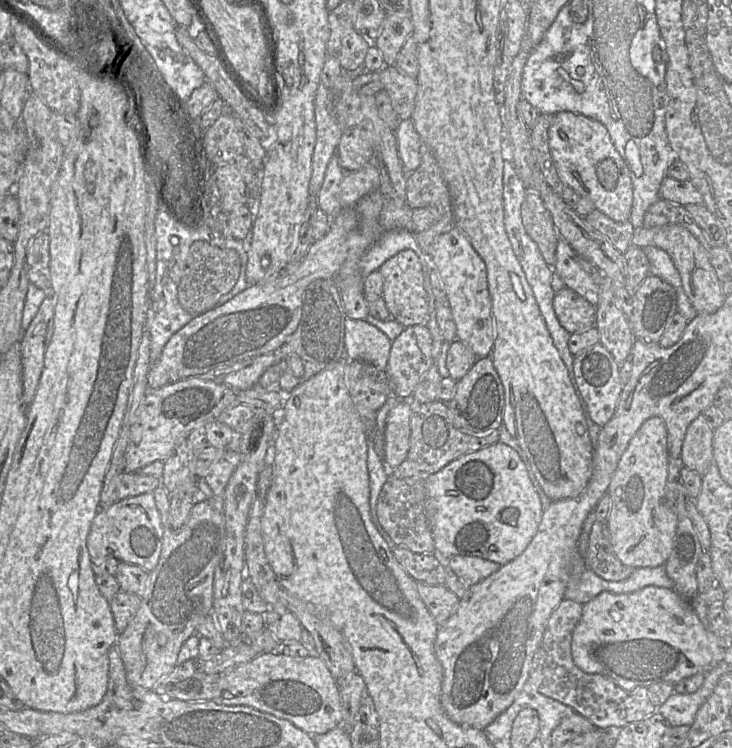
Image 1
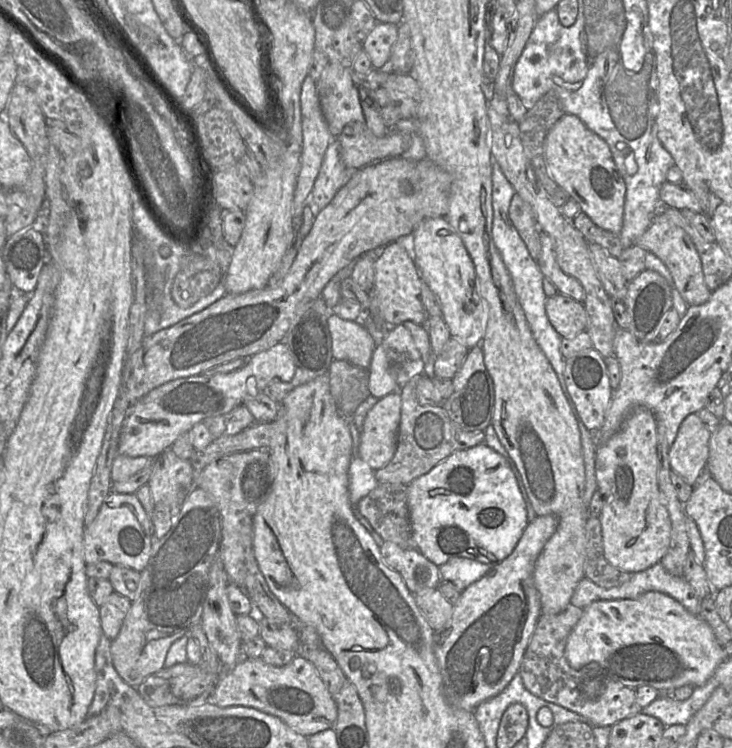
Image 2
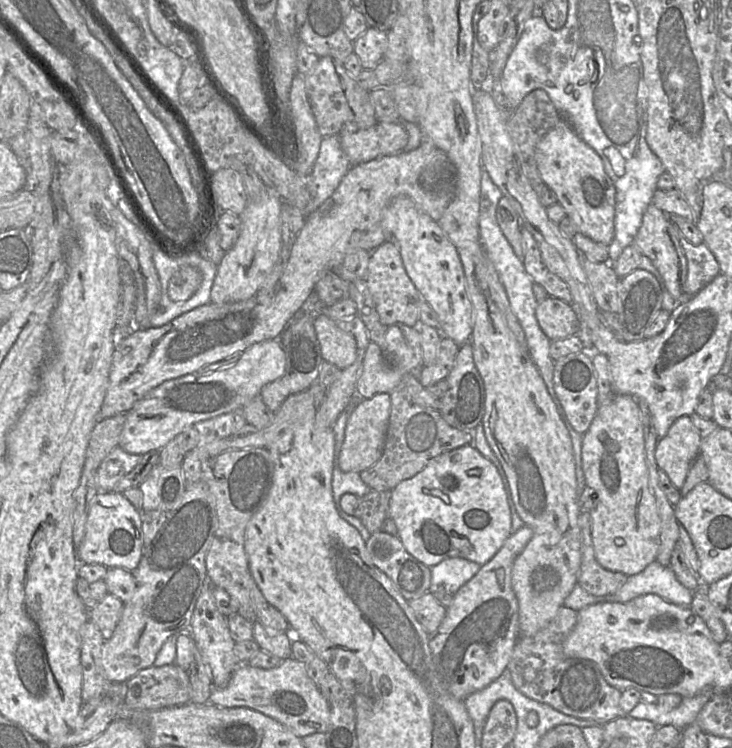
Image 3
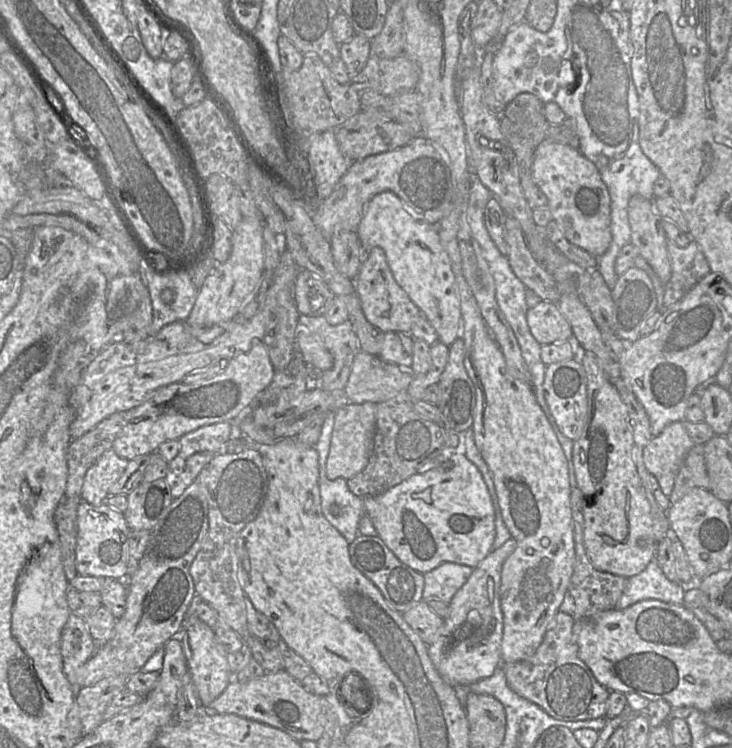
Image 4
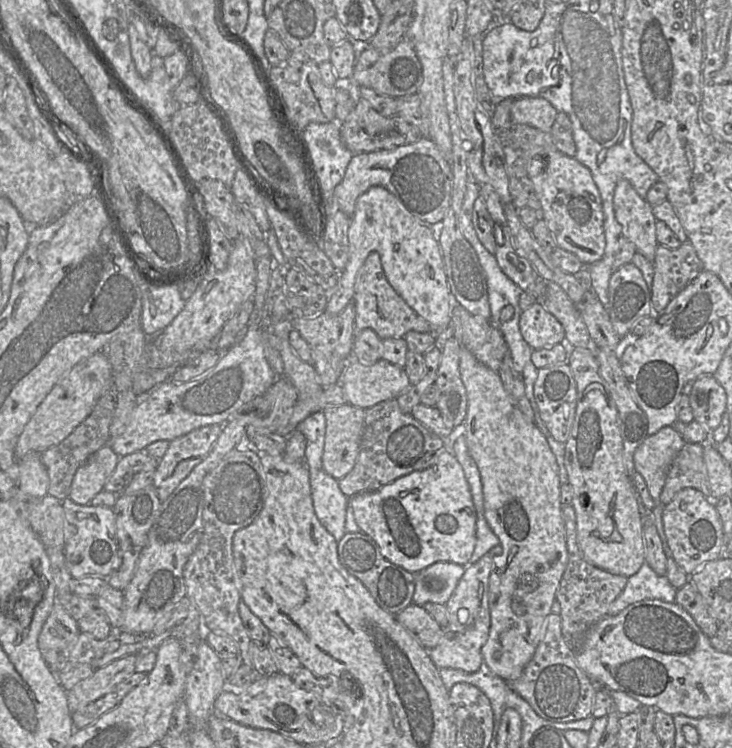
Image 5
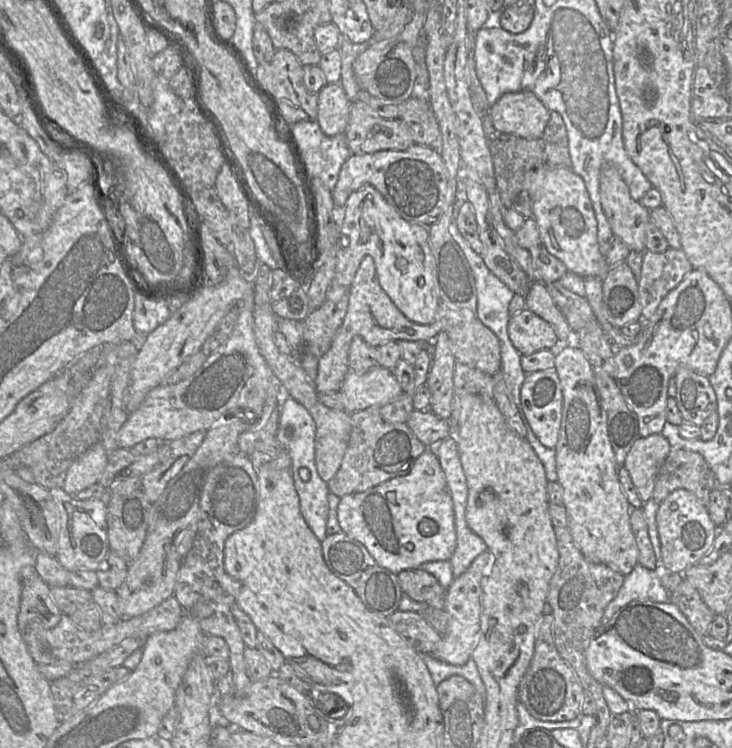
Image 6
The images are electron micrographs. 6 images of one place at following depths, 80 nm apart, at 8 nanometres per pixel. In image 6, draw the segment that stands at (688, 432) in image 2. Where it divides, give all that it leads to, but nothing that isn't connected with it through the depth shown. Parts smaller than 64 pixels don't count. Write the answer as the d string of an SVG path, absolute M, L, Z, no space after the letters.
M661 433L640 437L627 453L623 467L628 471L643 503L653 498L656 477L671 446Z

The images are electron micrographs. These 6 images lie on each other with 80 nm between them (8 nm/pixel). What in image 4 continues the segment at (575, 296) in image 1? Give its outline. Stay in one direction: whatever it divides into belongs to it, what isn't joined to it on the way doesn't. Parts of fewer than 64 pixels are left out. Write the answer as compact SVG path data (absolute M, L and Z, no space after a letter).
M541 301L527 312L527 324L532 336L544 346L572 338L572 328L556 302Z

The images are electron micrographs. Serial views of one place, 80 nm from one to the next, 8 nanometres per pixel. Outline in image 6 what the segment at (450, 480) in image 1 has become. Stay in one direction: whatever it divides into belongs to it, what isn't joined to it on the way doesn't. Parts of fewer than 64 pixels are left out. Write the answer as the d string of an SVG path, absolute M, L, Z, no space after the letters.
M427 450L423 455L421 455L405 475L401 475L393 479L387 480L386 482L370 488L366 491L353 493L342 497L337 506L337 520L341 532L345 533L350 538L353 538L362 543L379 566L395 574L398 574L401 571L411 569L420 570L418 569L419 566L426 562L447 560L449 561L456 548L457 535L455 530L455 516L452 497L448 489L446 477L441 468L439 459L431 450Z

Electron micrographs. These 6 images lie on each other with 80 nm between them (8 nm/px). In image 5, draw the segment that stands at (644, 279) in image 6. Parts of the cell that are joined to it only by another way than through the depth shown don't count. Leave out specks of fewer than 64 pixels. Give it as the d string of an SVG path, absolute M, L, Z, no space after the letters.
M683 242L675 249L659 245L652 265L652 315L663 310L672 298L703 271L702 262L690 242Z

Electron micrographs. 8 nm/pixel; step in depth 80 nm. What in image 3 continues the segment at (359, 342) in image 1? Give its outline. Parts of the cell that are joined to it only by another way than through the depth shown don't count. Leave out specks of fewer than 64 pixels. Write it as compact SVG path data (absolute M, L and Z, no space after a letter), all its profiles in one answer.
M326 314L316 315L314 326L320 345L321 355L325 362L344 369L356 361L358 356L357 342L351 333L343 330L339 323L331 319Z

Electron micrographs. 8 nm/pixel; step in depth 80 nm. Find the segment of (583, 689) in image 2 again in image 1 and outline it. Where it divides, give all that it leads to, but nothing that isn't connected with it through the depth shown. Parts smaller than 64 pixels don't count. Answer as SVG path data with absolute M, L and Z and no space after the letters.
M563 599L554 609L547 622L542 641L533 657L528 682L533 684L540 694L571 707L598 729L622 728L627 724L643 720L655 714L658 707L651 702L646 686L627 690L606 676L586 673L575 665L571 654L571 640L573 630L582 616L583 607L582 604Z

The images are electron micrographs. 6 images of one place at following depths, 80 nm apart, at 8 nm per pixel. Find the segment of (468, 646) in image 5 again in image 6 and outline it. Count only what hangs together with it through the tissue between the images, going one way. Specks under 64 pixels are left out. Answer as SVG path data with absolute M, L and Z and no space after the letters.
M488 551L480 554L458 578L455 578L444 594L443 607L448 614L448 628L439 646L430 654L447 664L462 666L470 659L480 630L481 579L491 555Z

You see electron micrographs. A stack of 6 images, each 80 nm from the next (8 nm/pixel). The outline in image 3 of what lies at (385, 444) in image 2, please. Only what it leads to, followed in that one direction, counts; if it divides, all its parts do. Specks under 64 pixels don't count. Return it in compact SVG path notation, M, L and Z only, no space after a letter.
M379 393L354 404L348 413L342 444L336 455L336 467L343 472L360 473L381 456L389 426L390 393Z

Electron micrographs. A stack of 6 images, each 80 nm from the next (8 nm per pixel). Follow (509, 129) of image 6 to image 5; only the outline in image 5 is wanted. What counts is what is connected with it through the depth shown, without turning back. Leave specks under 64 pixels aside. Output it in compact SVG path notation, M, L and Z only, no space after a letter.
M518 97L513 99L510 109L511 120L549 132L559 112L542 98Z

